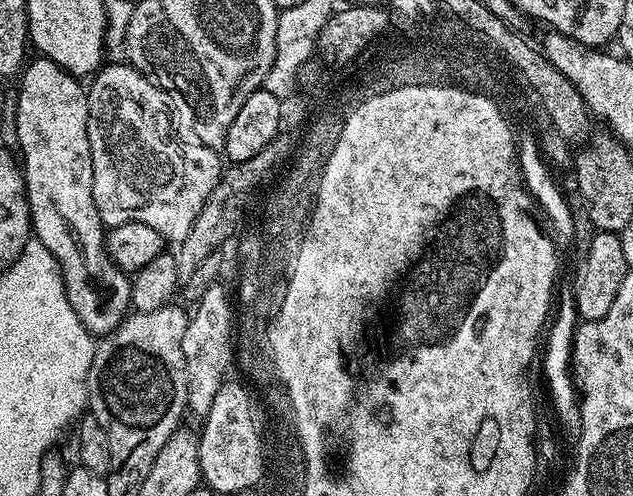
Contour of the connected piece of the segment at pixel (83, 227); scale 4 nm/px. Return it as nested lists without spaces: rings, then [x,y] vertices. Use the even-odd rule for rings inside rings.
[[[37,57],[32,63],[33,60],[20,76],[21,92],[17,95],[17,143],[21,146],[20,158],[23,160],[25,198],[29,200],[31,231],[57,258],[65,282],[67,301],[71,301],[71,309],[75,309],[79,321],[83,321],[90,335],[104,337],[117,329],[130,310],[131,279],[126,272],[117,268],[110,259],[109,252],[105,250],[107,228],[101,222],[99,209],[95,209],[91,149],[87,137],[89,96],[86,88],[77,84],[80,82],[74,76],[67,74],[51,60]]]

